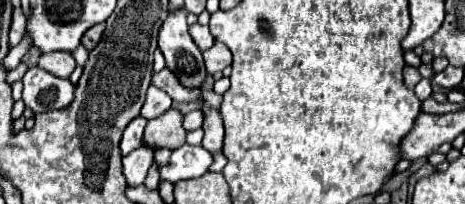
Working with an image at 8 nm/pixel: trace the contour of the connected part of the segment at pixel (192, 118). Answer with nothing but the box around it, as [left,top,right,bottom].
[183,112,203,130]

